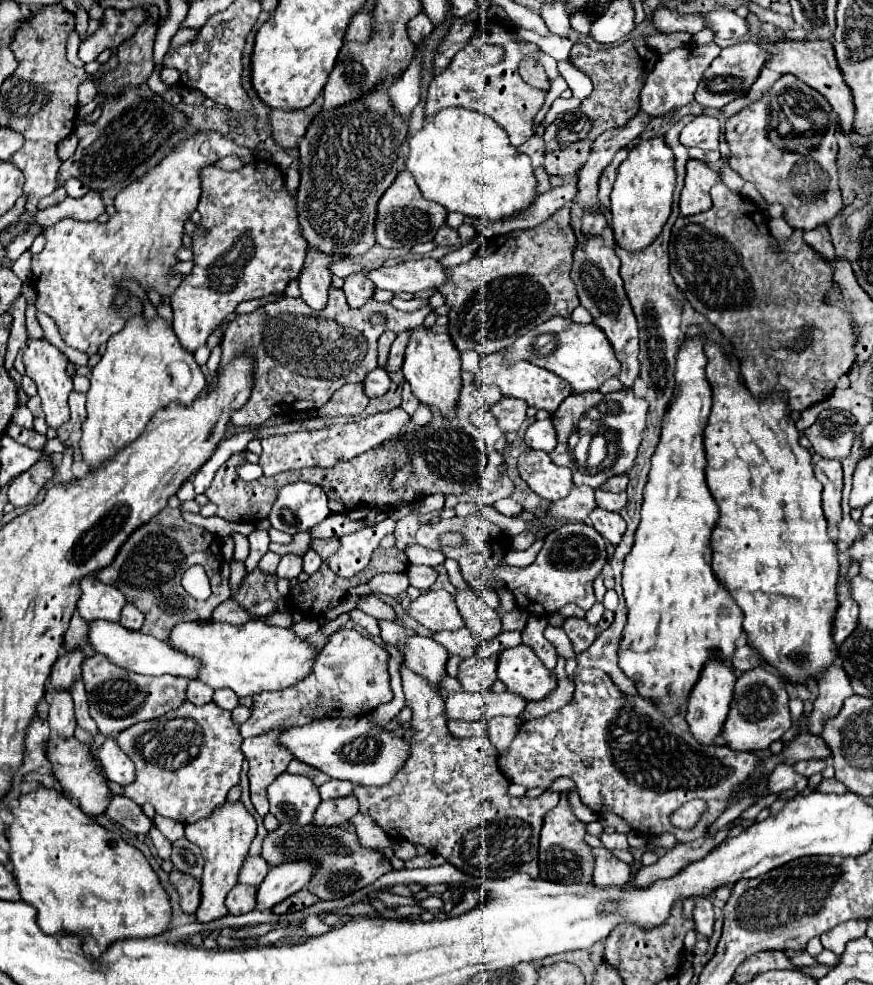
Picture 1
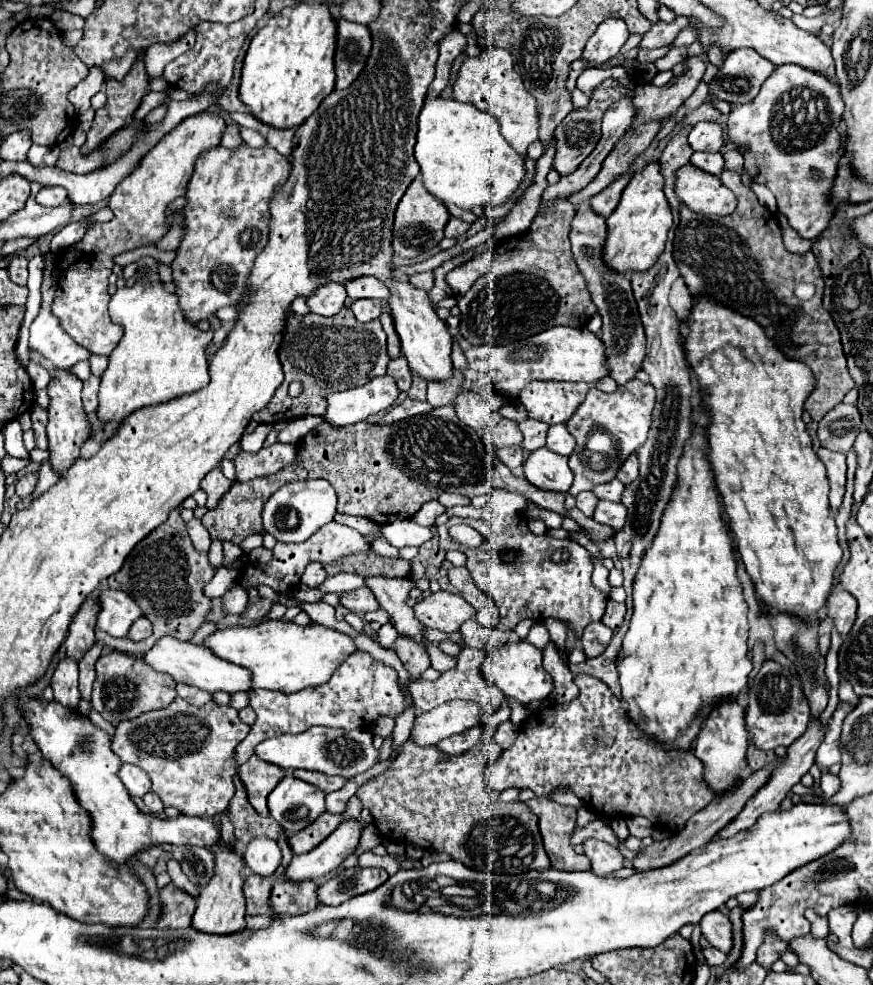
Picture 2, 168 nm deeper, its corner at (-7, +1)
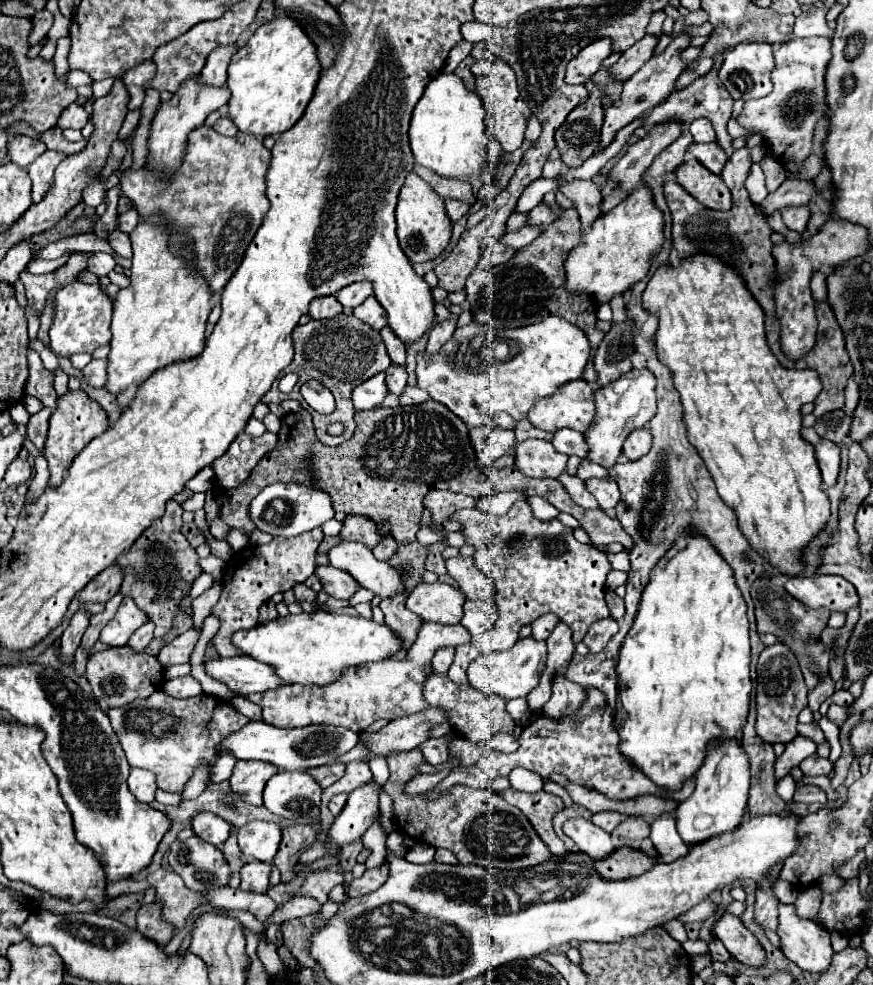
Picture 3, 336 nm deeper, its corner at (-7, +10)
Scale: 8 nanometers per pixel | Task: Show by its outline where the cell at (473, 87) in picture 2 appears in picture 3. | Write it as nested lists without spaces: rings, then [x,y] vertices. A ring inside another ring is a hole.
[[[496,60],[496,64],[492,66],[492,72],[488,76],[480,76],[476,80],[478,80],[478,94],[486,106],[486,132],[488,132],[488,136],[492,140],[496,140],[502,146],[502,152],[506,152],[506,154],[518,150],[522,146],[526,122],[532,116],[532,112],[526,106],[526,102],[520,98],[514,70],[504,60]]]

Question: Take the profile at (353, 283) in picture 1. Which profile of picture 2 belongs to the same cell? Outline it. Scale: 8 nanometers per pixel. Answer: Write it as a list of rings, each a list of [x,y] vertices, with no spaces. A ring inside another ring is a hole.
[[[358,299],[352,303],[352,311],[358,321],[372,321],[380,317],[382,303],[378,299]]]

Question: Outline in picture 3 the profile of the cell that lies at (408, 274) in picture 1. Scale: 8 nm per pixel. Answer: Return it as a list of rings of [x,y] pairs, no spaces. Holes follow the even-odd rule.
[[[358,282],[358,284],[350,284],[346,288],[342,288],[338,294],[334,294],[336,300],[344,306],[344,308],[356,308],[360,306],[368,296],[372,296],[372,288],[366,282]]]

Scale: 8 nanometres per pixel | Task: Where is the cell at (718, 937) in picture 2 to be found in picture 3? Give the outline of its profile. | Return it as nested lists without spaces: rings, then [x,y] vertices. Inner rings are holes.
[[[724,914],[714,926],[714,936],[730,950],[730,954],[738,962],[754,968],[760,968],[764,964],[766,960],[764,948],[758,944],[754,934],[742,924],[740,918]]]

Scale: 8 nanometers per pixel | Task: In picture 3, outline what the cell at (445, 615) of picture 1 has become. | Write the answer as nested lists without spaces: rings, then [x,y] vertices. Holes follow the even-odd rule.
[[[422,582],[406,600],[406,608],[418,614],[422,620],[434,620],[440,624],[458,624],[464,614],[462,604],[462,592],[444,582]]]

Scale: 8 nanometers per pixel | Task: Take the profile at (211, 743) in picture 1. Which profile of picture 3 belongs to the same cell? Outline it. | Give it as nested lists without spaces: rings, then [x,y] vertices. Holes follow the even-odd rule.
[[[162,690],[152,692],[148,698],[134,700],[132,704],[110,708],[106,714],[114,732],[118,734],[130,766],[154,772],[158,788],[166,792],[182,792],[198,762],[204,758],[214,764],[218,756],[218,744],[230,732],[238,732],[238,728],[250,722],[232,706],[214,696],[200,694],[196,698],[180,700],[170,698]]]

